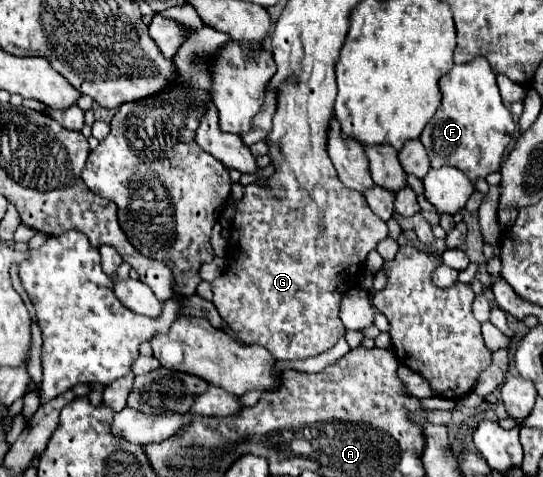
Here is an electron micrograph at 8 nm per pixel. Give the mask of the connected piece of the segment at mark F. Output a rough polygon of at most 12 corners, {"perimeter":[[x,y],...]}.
{"perimeter":[[486,57],[440,77],[426,123],[434,169],[500,169],[514,121]]}

